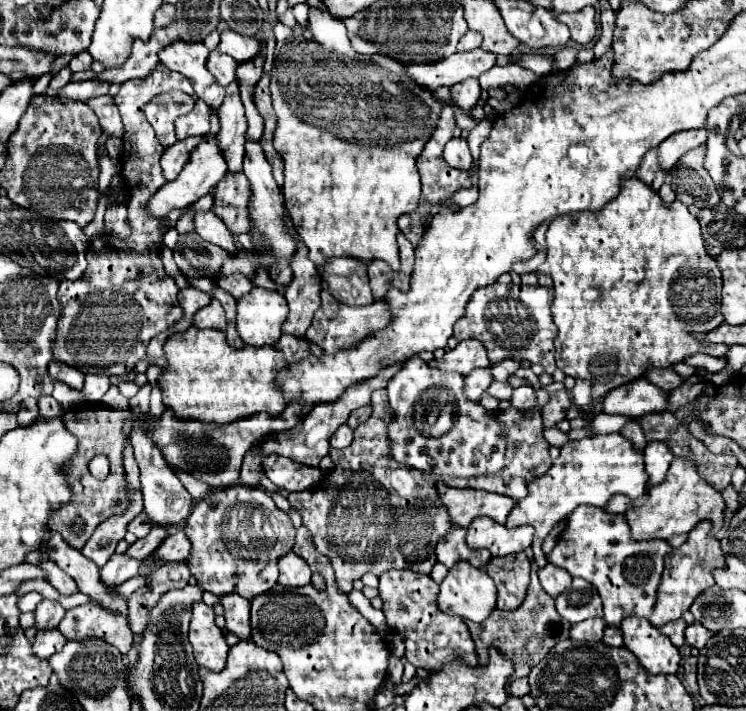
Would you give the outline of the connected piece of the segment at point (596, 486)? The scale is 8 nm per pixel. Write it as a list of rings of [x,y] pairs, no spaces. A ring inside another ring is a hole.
[[[621,434],[571,440],[563,446],[559,458],[553,460],[549,472],[545,472],[543,476],[535,478],[529,484],[529,494],[515,504],[505,524],[513,524],[513,526],[531,524],[535,528],[531,550],[535,562],[539,568],[542,568],[548,561],[541,552],[541,544],[555,522],[567,518],[579,504],[591,504],[603,508],[615,494],[625,494],[627,498],[635,500],[643,494],[647,480],[649,478],[645,472],[643,454],[637,452],[633,444]]]

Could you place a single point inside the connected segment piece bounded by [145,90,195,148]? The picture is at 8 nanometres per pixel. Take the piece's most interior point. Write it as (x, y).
(162, 111)

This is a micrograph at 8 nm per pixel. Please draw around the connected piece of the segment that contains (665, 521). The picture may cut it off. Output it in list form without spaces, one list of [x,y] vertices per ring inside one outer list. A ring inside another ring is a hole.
[[[675,458],[671,462],[665,482],[649,488],[649,500],[641,508],[627,510],[625,514],[627,514],[627,522],[631,526],[633,538],[639,538],[639,540],[687,534],[701,520],[711,520],[713,534],[717,534],[725,524],[725,500],[715,486],[711,486],[707,480],[703,480],[703,476],[699,476],[695,462],[691,462],[689,458]]]

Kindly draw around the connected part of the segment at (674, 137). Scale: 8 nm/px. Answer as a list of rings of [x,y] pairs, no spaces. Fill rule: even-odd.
[[[683,130],[677,134],[671,134],[667,140],[659,144],[659,164],[665,166],[665,170],[673,168],[675,162],[689,150],[701,146],[707,142],[707,130]]]

